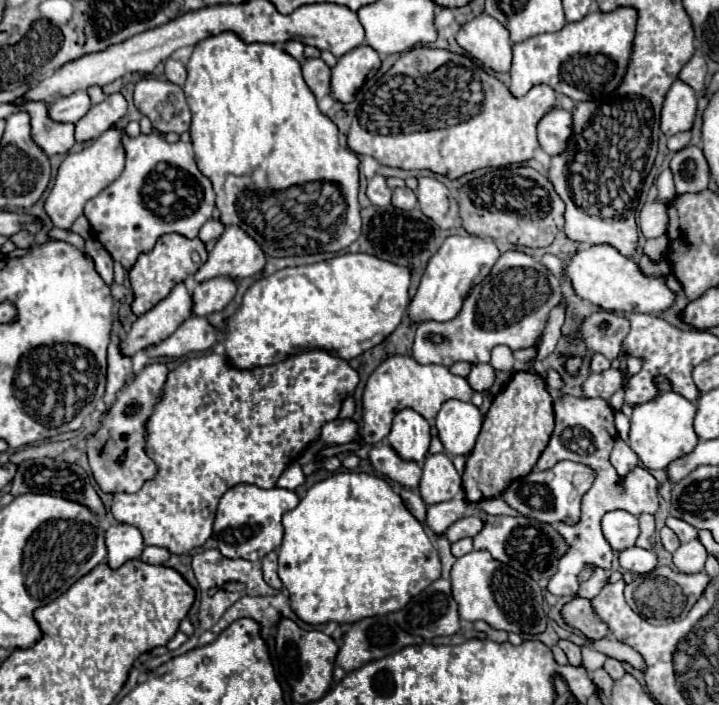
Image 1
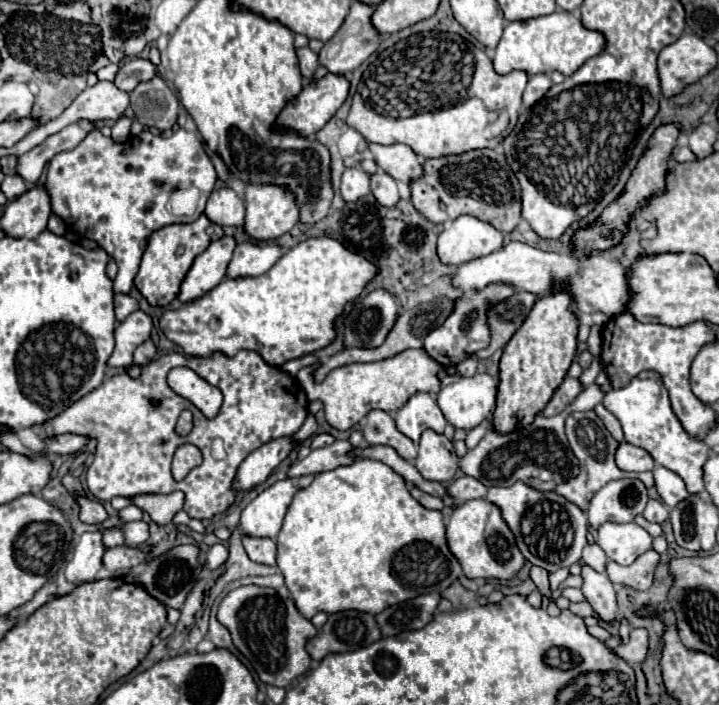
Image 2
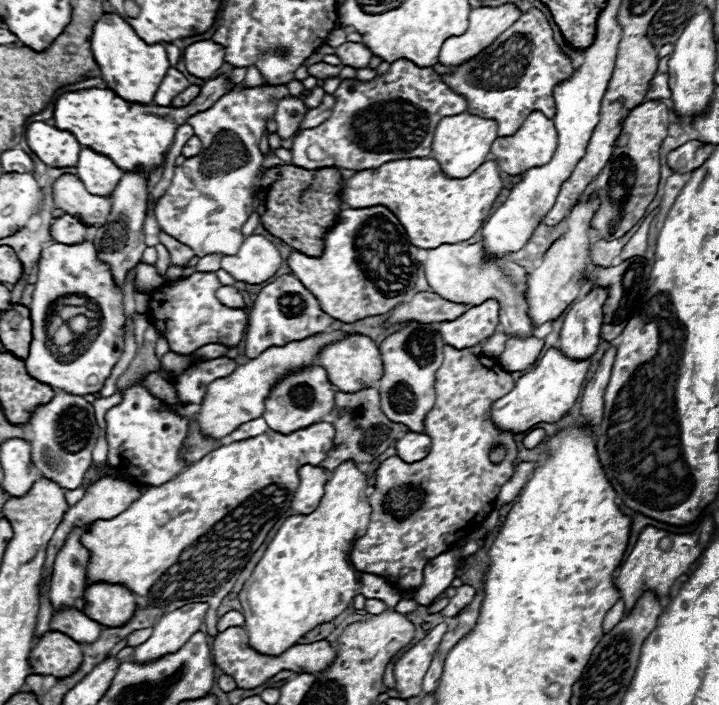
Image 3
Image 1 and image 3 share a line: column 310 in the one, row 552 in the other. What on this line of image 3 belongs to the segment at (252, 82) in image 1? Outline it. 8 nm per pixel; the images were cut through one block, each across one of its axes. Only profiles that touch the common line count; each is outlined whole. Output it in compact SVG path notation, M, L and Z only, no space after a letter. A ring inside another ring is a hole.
M316 422L292 434L268 430L256 438L230 442L212 450L202 460L184 468L170 482L146 490L116 518L94 522L92 530L82 538L84 546L92 550L86 584L124 584L136 592L142 602L162 610L176 610L192 602L206 602L208 634L216 636L216 608L230 592L228 578L224 578L224 582L216 582L208 594L188 594L192 586L188 586L188 574L184 574L184 566L180 566L180 554L184 554L196 538L204 538L204 534L208 534L220 518L228 518L236 506L244 506L256 490L264 490L274 484L280 486L280 490L294 494L300 482L296 470L304 464L318 466L326 458L328 450L332 450L332 438L334 426L328 422ZM172 566L176 566L176 570L172 570Z

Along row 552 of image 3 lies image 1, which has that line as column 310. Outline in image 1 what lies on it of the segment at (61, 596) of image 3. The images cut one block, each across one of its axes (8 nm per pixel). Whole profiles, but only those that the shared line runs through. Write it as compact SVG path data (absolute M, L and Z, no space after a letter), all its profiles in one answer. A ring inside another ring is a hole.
M304 58L302 72L308 88L318 100L330 94L330 68L324 64L322 58Z

